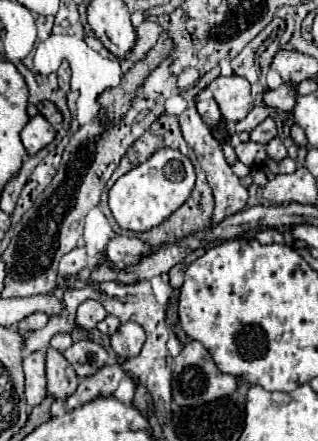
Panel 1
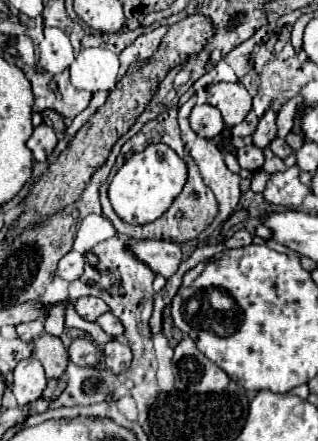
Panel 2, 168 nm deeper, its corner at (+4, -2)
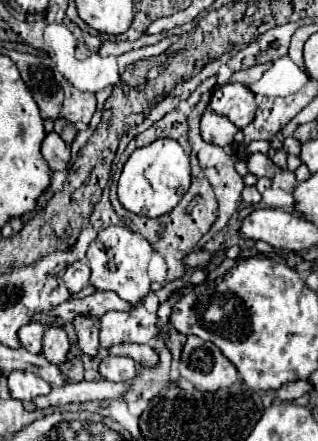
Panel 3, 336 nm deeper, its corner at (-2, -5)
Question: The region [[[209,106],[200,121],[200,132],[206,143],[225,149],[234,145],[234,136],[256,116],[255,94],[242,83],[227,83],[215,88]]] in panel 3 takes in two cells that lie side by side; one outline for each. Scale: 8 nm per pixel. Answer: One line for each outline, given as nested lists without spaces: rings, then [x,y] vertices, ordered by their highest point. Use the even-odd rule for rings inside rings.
[[[227,83],[215,88],[209,106],[214,113],[228,117],[240,129],[247,127],[256,116],[255,94],[242,83]]]
[[[210,106],[204,111],[200,121],[200,132],[206,143],[213,143],[225,149],[228,145],[234,145],[234,136],[238,128],[228,119],[218,113],[214,113]]]

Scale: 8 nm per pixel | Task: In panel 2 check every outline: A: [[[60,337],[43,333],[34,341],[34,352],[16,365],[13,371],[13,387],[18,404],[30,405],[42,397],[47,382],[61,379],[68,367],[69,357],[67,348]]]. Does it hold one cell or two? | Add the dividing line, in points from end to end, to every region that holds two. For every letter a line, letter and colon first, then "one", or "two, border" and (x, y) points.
A: two, border (32, 356), (39, 361), (48, 380)

